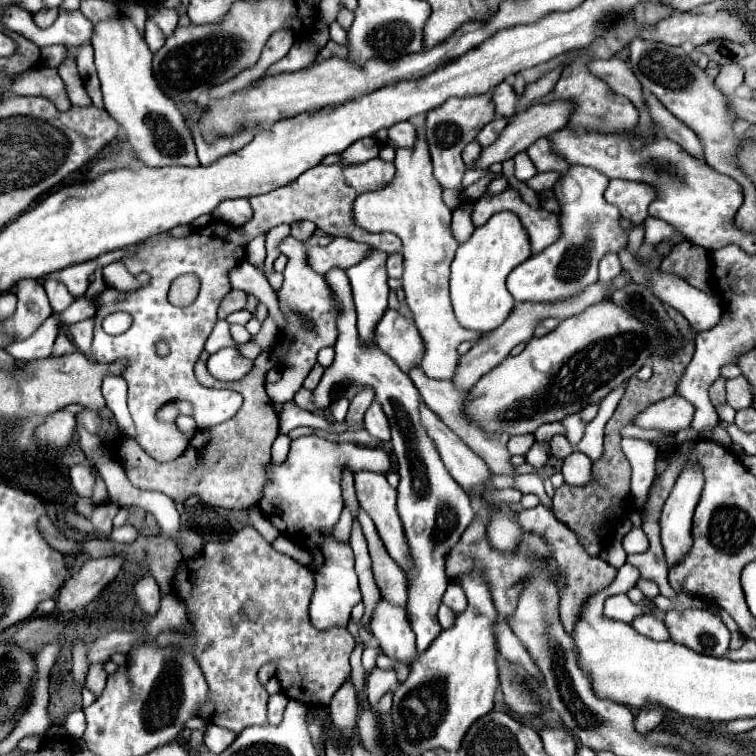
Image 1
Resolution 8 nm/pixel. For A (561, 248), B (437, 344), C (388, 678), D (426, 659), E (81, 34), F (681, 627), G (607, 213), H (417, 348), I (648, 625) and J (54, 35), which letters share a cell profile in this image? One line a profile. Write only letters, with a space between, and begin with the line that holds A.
A G
B
C
D
E J
F
H
I

